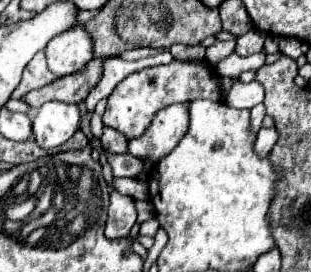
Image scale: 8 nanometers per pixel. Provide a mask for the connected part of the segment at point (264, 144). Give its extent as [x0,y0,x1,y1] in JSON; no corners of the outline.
[256,126,278,156]

